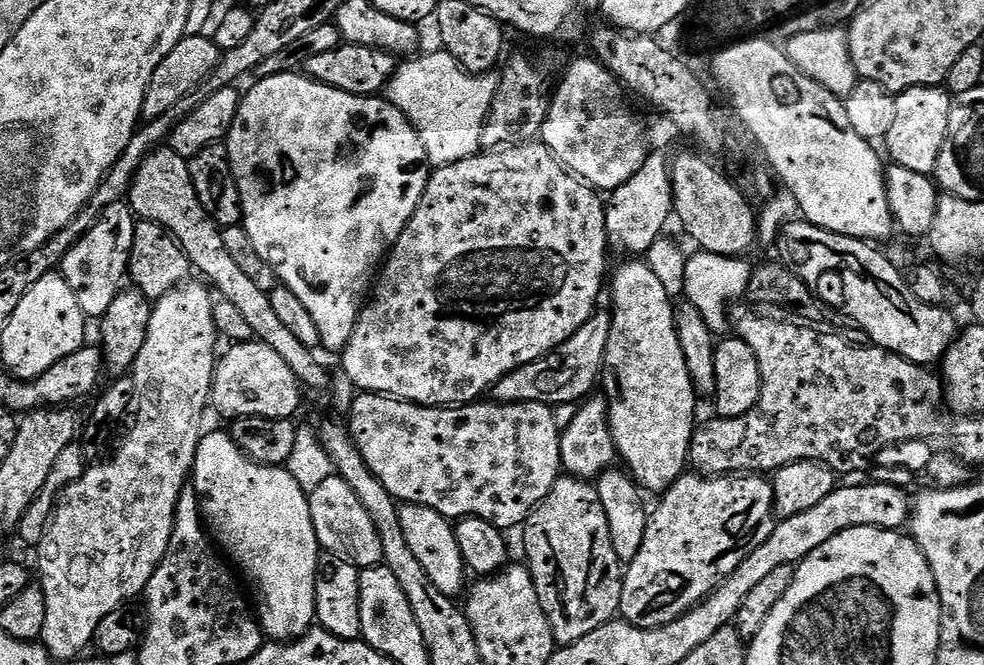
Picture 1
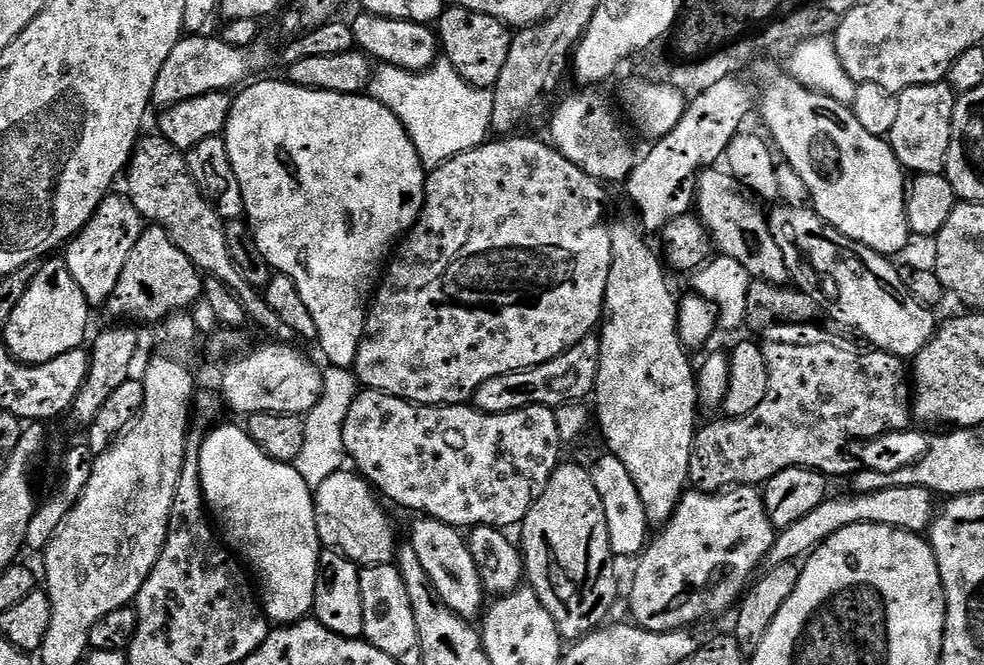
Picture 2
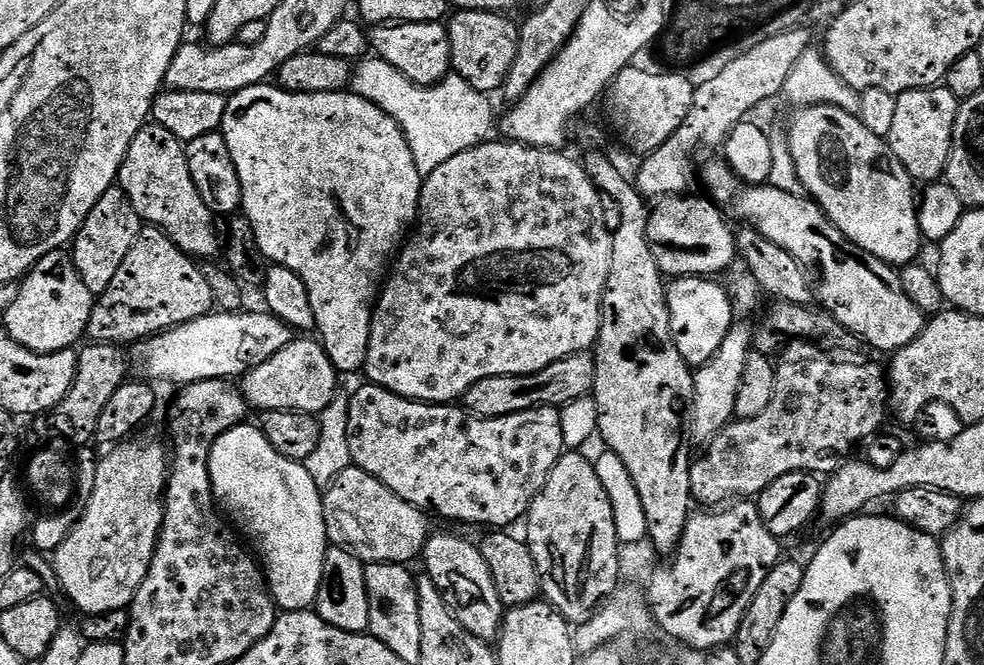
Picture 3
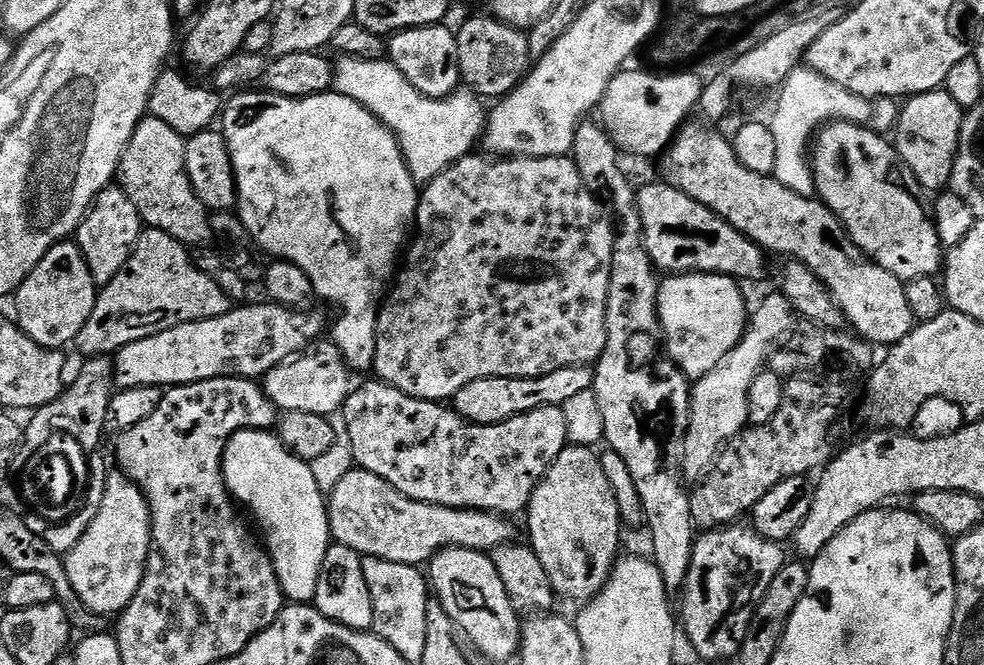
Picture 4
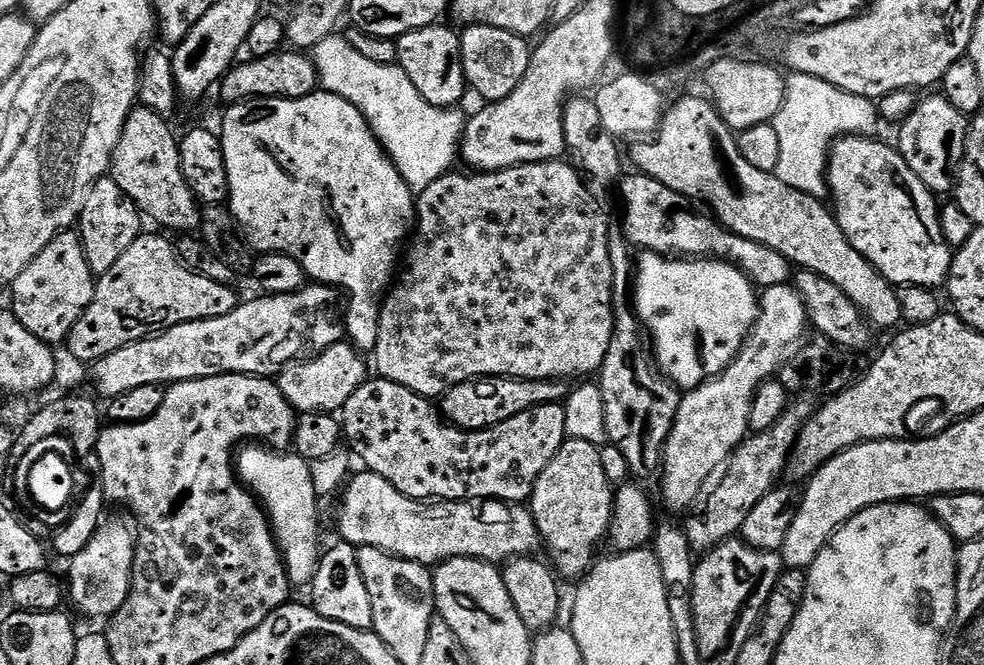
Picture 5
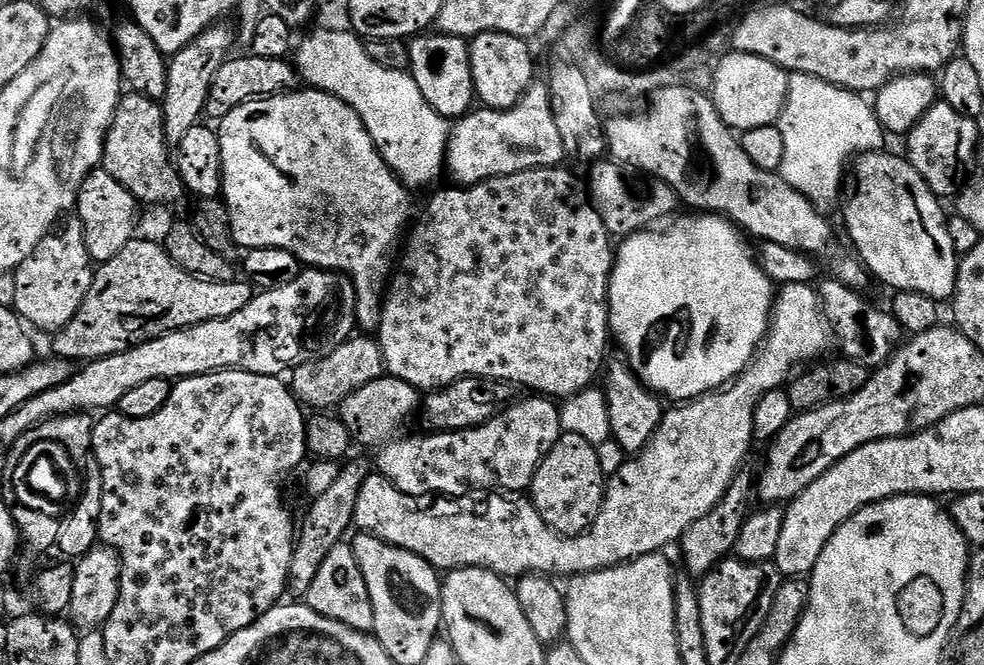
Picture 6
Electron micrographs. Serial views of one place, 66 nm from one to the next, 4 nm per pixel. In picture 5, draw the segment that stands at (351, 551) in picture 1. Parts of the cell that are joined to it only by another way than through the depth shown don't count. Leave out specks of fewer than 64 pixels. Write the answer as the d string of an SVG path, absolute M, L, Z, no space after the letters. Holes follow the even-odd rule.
M360 470L360 473L358 472L345 483L342 495L339 497L339 500L341 499L340 517L337 518L336 524L340 527L339 539L345 544L353 545L356 548L377 548L391 556L413 560L425 566L435 566L444 563L445 560L450 558L466 558L467 556L472 556L476 560L487 560L490 564L499 565L501 562L515 560L517 556L531 556L537 551L536 547L541 547L540 531L536 529L536 523L532 521L531 511L527 507L518 504L505 504L503 500L441 500L439 502L411 500L409 496L403 496L398 490L394 490L394 486L390 486L390 482L386 482L386 478L382 478L378 474L367 470Z

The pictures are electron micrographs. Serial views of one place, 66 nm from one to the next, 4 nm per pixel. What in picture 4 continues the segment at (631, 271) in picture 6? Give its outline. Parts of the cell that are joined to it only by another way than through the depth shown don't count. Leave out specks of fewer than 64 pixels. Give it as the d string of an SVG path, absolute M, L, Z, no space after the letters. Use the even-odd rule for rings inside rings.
M712 272L672 274L659 281L655 289L656 312L660 315L662 344L666 356L689 381L701 380L742 338L750 315L744 309L741 285L731 276L716 276Z

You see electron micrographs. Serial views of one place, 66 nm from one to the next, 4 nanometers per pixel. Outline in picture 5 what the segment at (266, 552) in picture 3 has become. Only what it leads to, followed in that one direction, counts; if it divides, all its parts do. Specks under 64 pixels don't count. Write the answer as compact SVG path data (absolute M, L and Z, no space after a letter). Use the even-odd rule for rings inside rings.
M244 446L239 449L234 467L240 483L260 501L268 514L268 523L276 536L276 545L284 553L289 585L311 585L316 578L316 567L320 565L322 547L320 548L320 512L316 509L318 497L309 461L267 446Z

